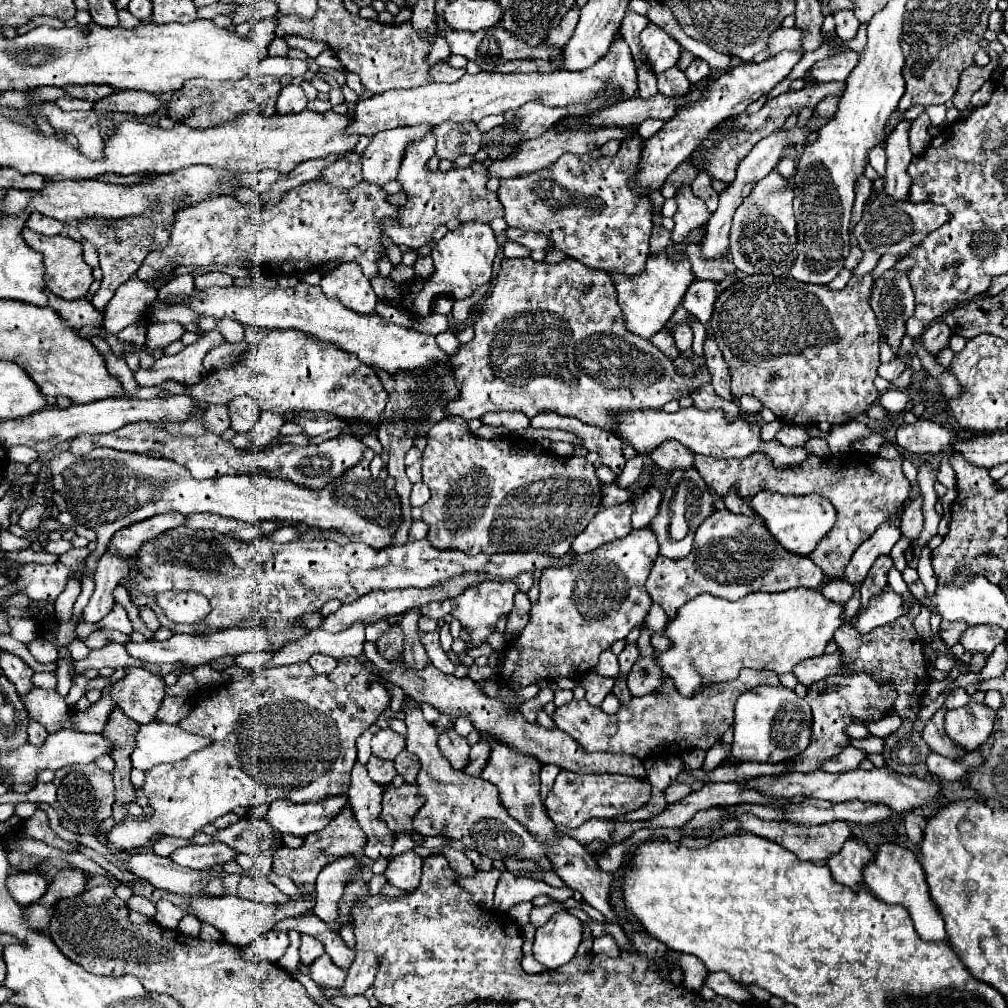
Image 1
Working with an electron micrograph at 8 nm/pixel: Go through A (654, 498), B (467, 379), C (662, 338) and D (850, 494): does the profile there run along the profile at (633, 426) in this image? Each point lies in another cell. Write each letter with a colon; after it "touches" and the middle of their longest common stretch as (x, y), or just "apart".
A: apart
B: touches (633, 411)
C: apart
D: touches (754, 454)

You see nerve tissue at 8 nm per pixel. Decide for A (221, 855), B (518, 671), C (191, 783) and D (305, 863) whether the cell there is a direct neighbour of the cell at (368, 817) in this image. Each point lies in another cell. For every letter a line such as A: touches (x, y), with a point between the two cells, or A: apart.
A: apart
B: apart
C: touches (349, 778)
D: touches (360, 827)

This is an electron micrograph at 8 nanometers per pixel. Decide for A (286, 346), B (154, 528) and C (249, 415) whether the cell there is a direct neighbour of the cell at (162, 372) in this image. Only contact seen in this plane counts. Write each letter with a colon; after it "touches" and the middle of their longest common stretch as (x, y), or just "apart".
A: touches (197, 381)
B: apart
C: apart

